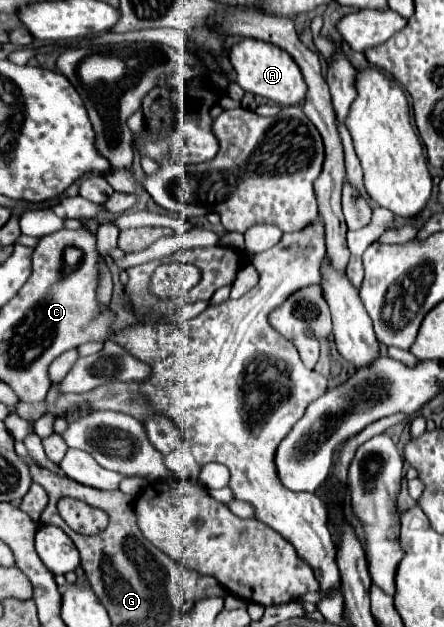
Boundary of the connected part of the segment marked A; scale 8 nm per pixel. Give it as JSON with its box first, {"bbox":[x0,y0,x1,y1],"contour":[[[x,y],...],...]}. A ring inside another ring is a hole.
{"bbox":[229,37,307,105],"contour":[[[245,37],[243,41],[235,43],[229,49],[229,61],[231,61],[233,69],[235,69],[235,81],[245,91],[267,97],[267,99],[271,99],[271,101],[275,101],[279,105],[295,105],[295,103],[301,103],[305,99],[307,85],[303,81],[301,69],[297,67],[293,57],[287,51],[279,49],[277,45]]]}

